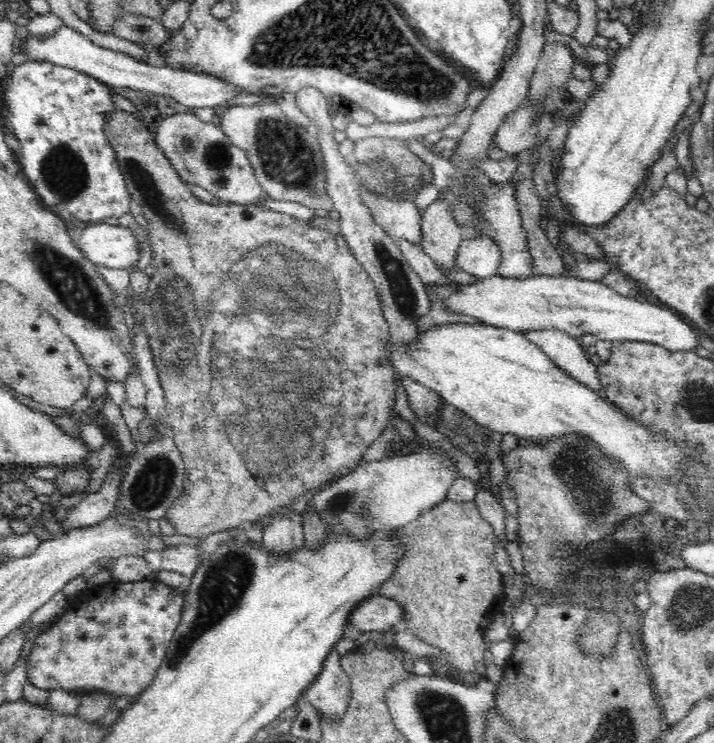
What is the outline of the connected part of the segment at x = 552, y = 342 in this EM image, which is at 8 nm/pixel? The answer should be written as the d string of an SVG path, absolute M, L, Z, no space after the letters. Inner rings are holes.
M534 329L523 332L523 335L549 356L555 366L606 400L597 366L590 361L576 338L558 329Z

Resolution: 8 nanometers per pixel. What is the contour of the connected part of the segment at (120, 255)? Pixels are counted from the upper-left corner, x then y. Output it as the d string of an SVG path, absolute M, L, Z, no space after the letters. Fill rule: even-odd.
M104 222L89 224L80 240L72 241L96 266L115 269L137 264L141 252L145 251L141 239L136 238L132 229Z

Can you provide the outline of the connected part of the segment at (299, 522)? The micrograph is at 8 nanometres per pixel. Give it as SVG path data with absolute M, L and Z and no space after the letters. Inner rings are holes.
M301 514L292 516L268 516L268 526L263 530L262 547L270 553L285 555L305 544L303 517Z

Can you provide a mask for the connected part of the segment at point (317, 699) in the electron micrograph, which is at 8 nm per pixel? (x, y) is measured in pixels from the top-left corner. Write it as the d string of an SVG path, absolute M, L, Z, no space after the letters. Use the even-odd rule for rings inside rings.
M334 647L322 664L318 678L306 688L304 697L319 712L321 718L338 720L346 714L351 696L350 686L350 677L342 669L340 654Z

